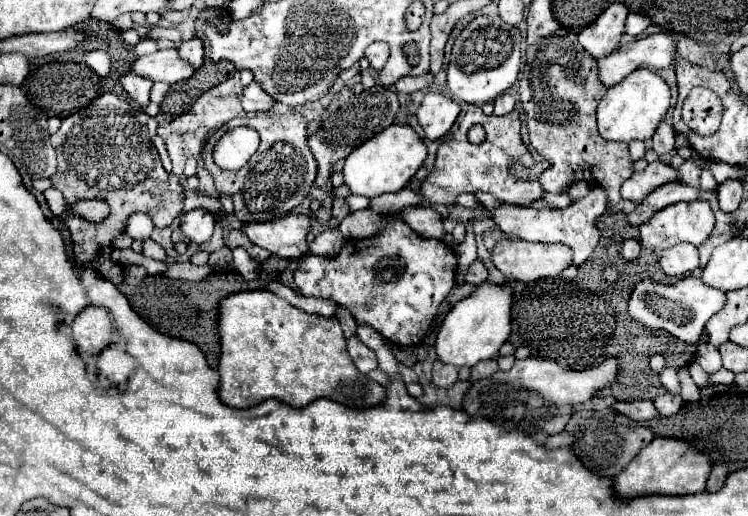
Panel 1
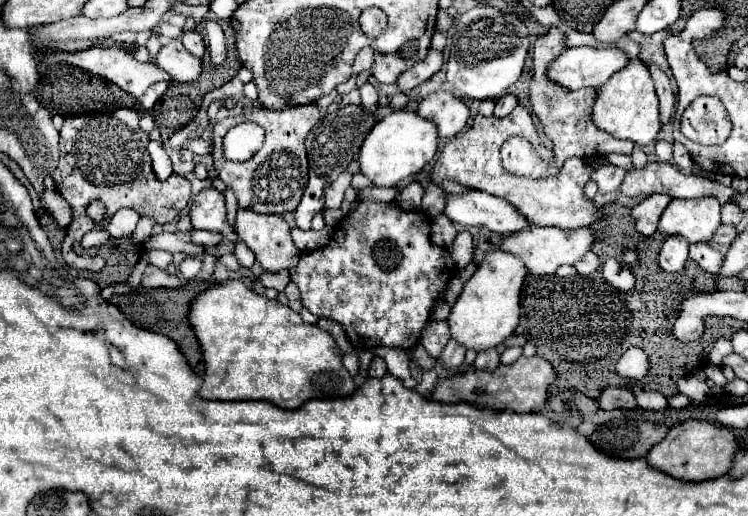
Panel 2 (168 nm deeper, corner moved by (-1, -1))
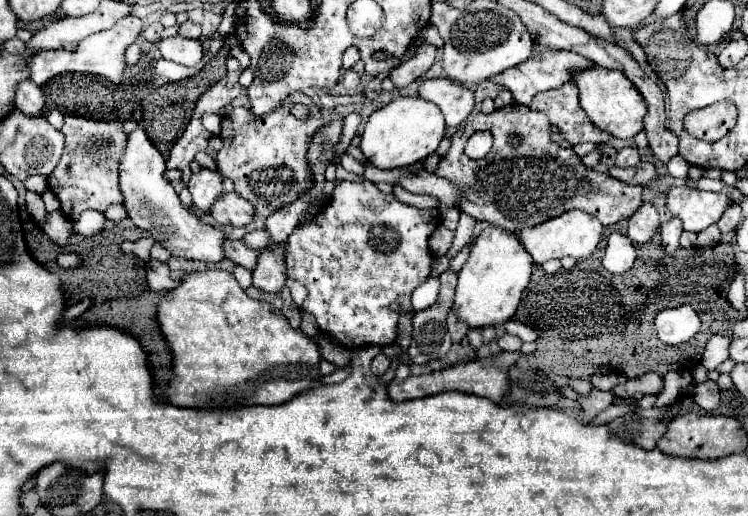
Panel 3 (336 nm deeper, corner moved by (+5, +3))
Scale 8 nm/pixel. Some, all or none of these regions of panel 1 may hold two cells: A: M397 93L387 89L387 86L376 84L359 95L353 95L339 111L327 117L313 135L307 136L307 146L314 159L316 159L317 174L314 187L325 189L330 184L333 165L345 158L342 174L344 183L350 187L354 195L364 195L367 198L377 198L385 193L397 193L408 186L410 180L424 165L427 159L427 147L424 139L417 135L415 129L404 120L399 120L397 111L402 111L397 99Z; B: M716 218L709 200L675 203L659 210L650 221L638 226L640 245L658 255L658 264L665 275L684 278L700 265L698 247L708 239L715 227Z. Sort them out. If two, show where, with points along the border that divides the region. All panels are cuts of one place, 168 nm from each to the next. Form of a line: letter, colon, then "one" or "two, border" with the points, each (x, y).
A: two, border (399, 120), (394, 121), (365, 140), (346, 158)
B: two, border (697, 247), (694, 244), (681, 241), (665, 248), (658, 255)

